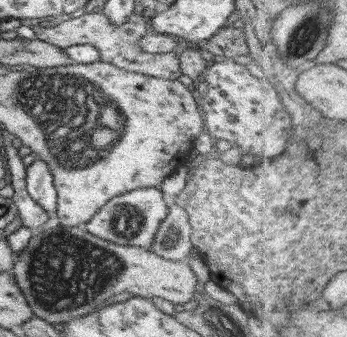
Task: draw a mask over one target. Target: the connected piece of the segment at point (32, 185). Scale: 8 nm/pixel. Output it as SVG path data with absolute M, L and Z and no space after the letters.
M34 160L25 167L25 188L28 196L40 205L48 217L56 211L56 192L48 165L42 160Z

